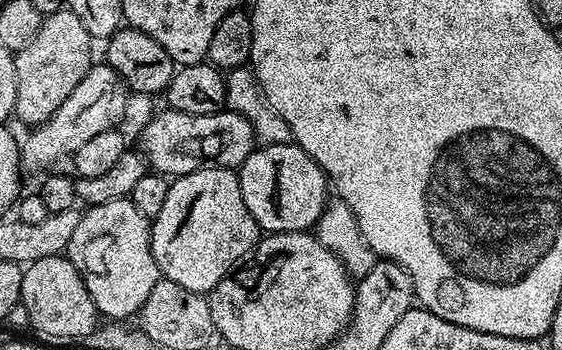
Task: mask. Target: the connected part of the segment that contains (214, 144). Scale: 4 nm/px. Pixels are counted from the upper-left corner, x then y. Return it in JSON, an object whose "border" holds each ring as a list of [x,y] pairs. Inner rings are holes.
{"border":[[[162,108],[142,130],[140,153],[151,171],[177,176],[213,166],[234,170],[242,166],[255,149],[252,124],[248,124],[248,120],[244,120],[244,116],[235,110],[223,108],[214,114],[189,114]]]}

